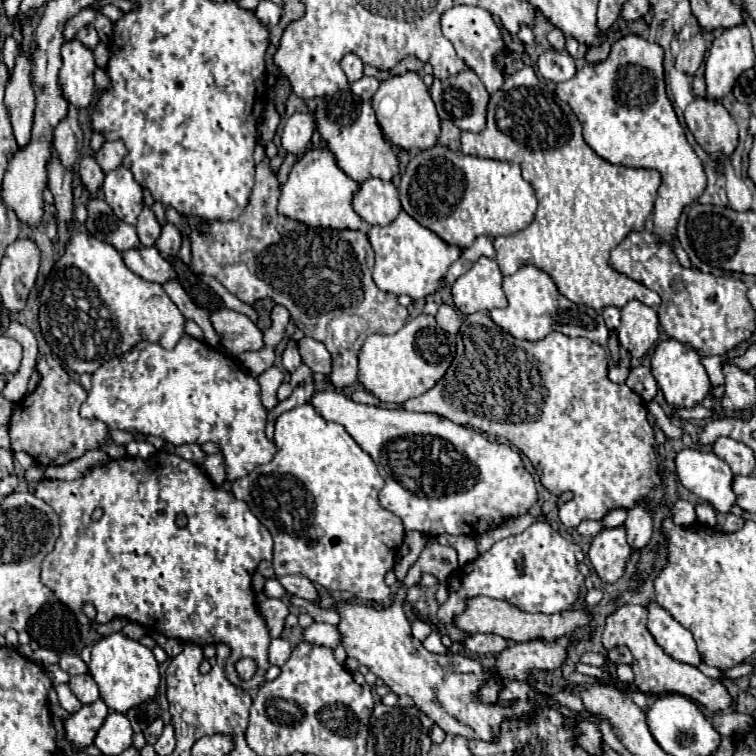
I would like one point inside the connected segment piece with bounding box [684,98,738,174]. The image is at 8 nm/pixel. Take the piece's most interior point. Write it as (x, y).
(714, 129)

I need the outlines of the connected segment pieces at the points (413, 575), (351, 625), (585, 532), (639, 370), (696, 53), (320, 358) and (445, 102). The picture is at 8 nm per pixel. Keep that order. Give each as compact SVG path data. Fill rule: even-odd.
M430 538L418 562L410 568L406 580L414 580L414 584L418 584L420 574L426 570L430 570L430 574L434 574L440 582L446 582L458 570L456 550L452 546L442 546L434 538Z
M394 600L390 608L376 610L364 604L338 602L336 612L340 614L340 624L336 626L342 634L342 646L350 658L356 658L362 666L374 672L384 684L396 692L398 696L410 696L414 704L424 710L446 734L458 734L464 738L480 738L494 740L504 718L520 718L530 720L534 714L530 710L540 704L532 704L530 698L536 694L524 682L506 682L500 694L500 700L492 706L476 700L474 692L488 678L486 670L482 670L480 662L466 658L462 654L432 654L428 652L420 640L416 640L410 632L410 622L404 616L402 602ZM506 700L518 700L514 706L506 708Z
M586 520L576 528L582 536L594 537L594 534L598 534L602 530L603 525L601 521Z
M634 366L630 370L630 376L626 380L628 388L632 388L636 394L640 394L644 398L644 402L650 402L656 392L658 392L658 384L656 378L652 376L652 370L646 366Z
M690 20L678 34L680 50L676 54L676 68L686 74L694 74L704 62L706 40L702 36L702 28L696 20Z
M302 338L298 342L298 350L300 350L302 362L312 372L322 372L324 376L328 376L332 372L332 356L322 342L312 340L312 338Z
M464 70L444 82L436 78L430 94L442 120L456 122L460 130L468 132L484 130L490 94L472 70Z

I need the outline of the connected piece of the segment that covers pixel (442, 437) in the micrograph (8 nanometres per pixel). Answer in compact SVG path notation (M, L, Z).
M334 388L316 392L310 402L316 406L320 416L332 422L340 422L360 444L360 448L372 456L380 476L386 482L380 490L380 504L402 518L406 532L418 530L424 536L480 536L490 528L494 530L512 518L528 514L528 510L538 502L536 482L524 468L520 454L508 444L490 442L482 433L469 426L454 424L436 414L356 404L344 394L338 394Z

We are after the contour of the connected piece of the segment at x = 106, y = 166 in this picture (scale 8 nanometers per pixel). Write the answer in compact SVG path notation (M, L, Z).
M114 140L114 142L104 142L102 148L96 152L96 162L100 164L100 168L104 172L110 172L114 168L118 168L124 160L124 156L128 154L124 142Z

